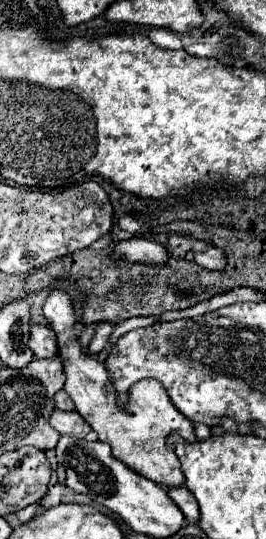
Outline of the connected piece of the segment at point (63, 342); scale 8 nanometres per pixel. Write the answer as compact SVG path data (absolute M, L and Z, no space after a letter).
M60 290L50 292L44 304L44 316L50 322L50 328L58 334L58 348L64 364L66 384L64 390L72 398L76 412L90 424L90 428L98 434L100 442L110 444L112 456L124 462L130 470L140 476L162 484L164 488L174 488L184 484L184 474L180 470L180 460L174 452L174 446L168 444L168 436L172 432L180 434L186 442L196 442L194 424L176 410L176 406L166 398L166 390L158 380L140 380L130 388L130 402L126 410L118 410L114 402L114 386L108 378L108 372L96 356L82 352L78 344L78 336L72 336L72 328L76 324L74 308L70 298Z

